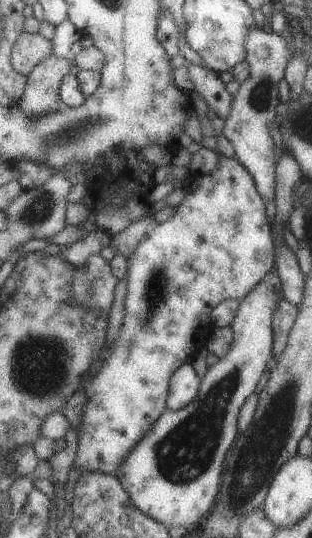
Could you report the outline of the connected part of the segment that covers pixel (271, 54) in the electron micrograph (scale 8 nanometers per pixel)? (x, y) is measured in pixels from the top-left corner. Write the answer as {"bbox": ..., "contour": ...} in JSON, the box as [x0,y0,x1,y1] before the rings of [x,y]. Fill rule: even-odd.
{"bbox":[220,28,290,201],"contour":[[[257,28],[246,35],[244,50],[243,61],[248,65],[248,77],[232,95],[228,116],[224,119],[220,133],[231,143],[235,159],[252,177],[256,192],[263,201],[271,201],[274,199],[276,151],[270,137],[270,127],[275,118],[276,103],[279,103],[276,83],[283,78],[283,68],[289,61],[290,51],[281,35]]]}

